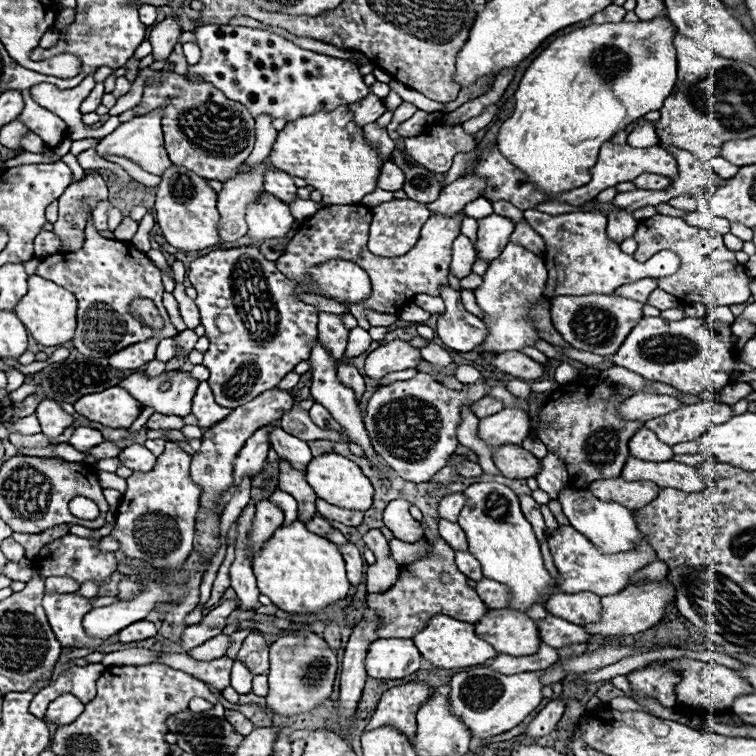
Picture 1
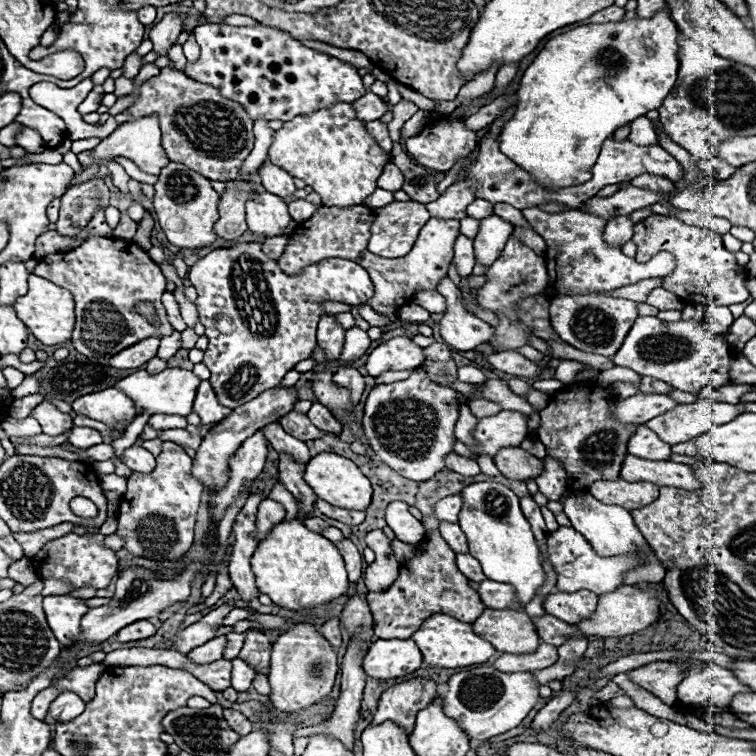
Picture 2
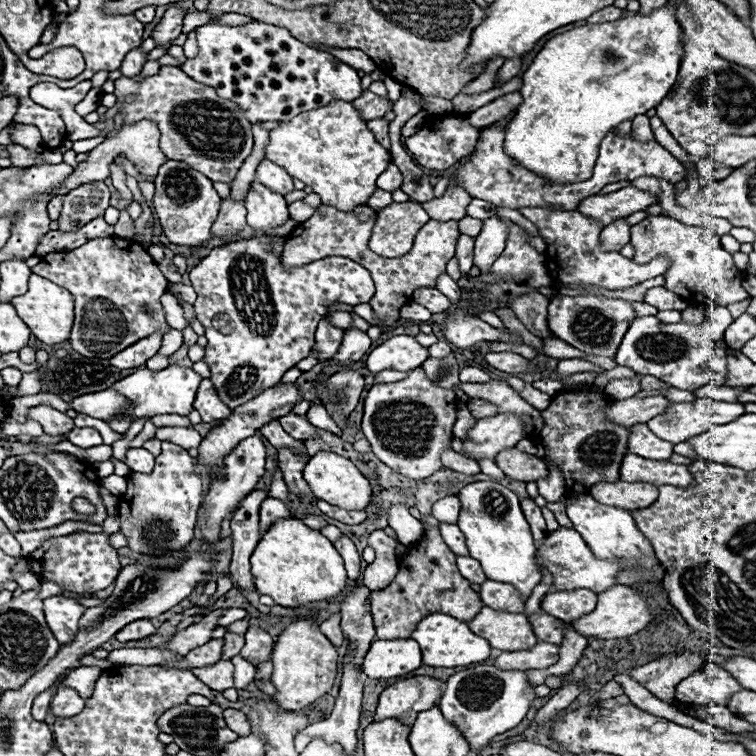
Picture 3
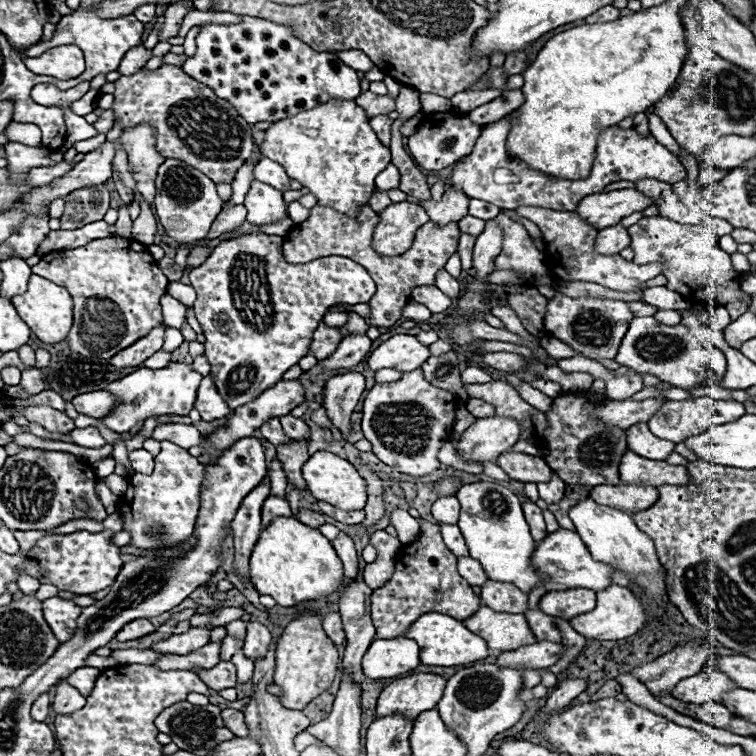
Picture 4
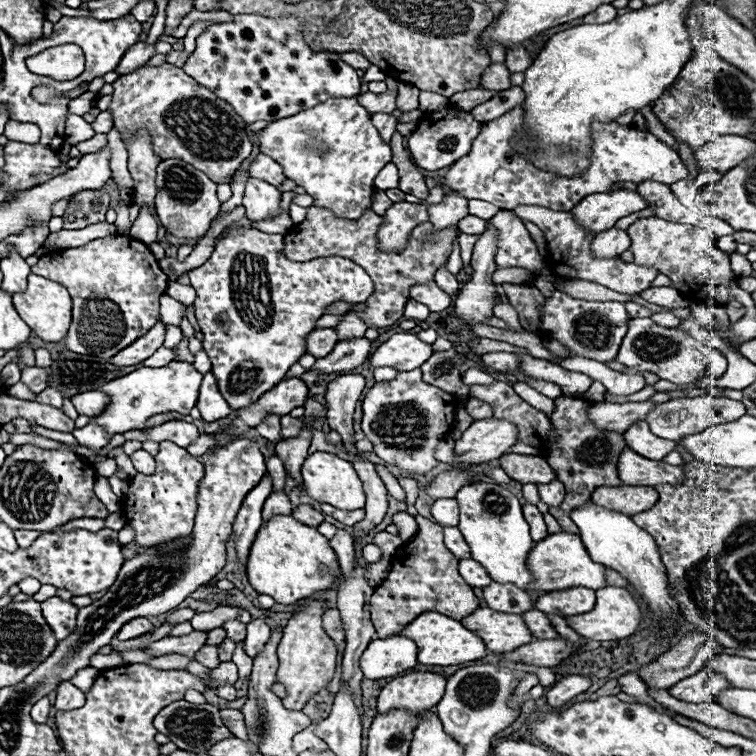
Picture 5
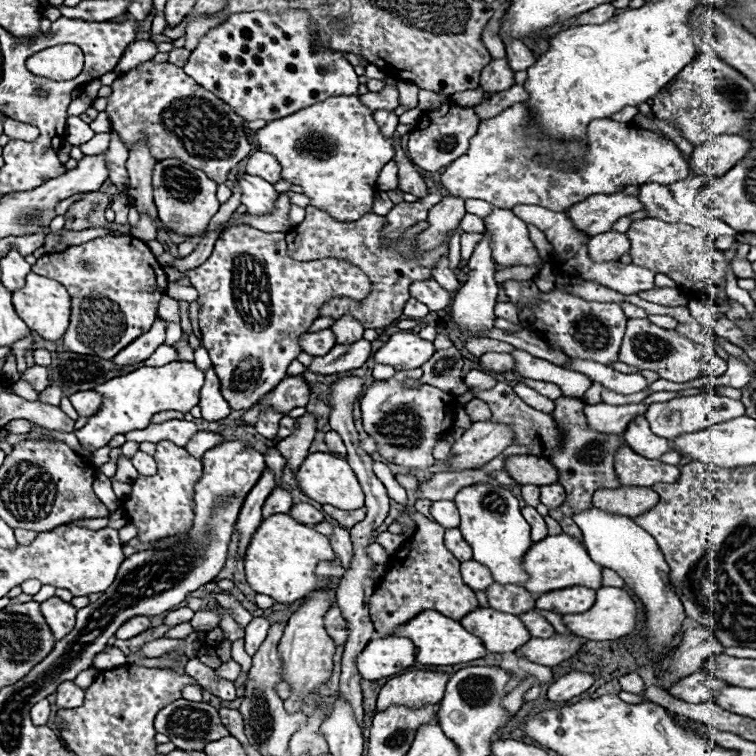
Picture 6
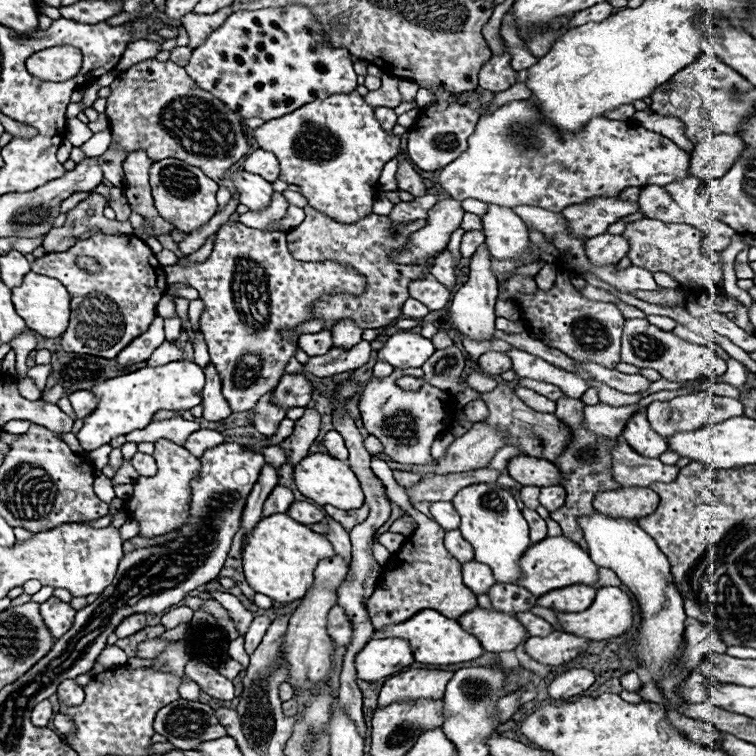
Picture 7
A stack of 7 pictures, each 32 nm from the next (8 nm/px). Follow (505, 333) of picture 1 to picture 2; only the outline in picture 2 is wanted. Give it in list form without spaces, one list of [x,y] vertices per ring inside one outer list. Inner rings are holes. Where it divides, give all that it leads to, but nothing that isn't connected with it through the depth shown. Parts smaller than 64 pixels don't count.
[[[510,236],[510,238],[508,238],[508,242],[506,242],[506,248],[504,248],[504,250],[502,250],[502,254],[500,254],[500,258],[498,258],[490,268],[488,268],[488,272],[486,272],[486,274],[488,274],[488,282],[478,290],[478,304],[480,304],[482,308],[486,308],[486,310],[494,312],[494,314],[500,318],[500,324],[498,324],[498,326],[494,326],[494,330],[496,330],[496,338],[494,338],[494,340],[490,340],[488,344],[490,344],[490,346],[506,346],[506,348],[510,348],[510,350],[520,348],[520,346],[524,346],[524,344],[526,344],[524,332],[530,332],[530,330],[528,330],[526,326],[522,326],[522,322],[520,322],[520,328],[512,324],[514,320],[518,320],[516,302],[518,302],[518,300],[522,300],[522,298],[528,298],[528,296],[534,296],[534,294],[540,294],[540,292],[542,292],[542,288],[546,288],[546,286],[548,286],[546,262],[544,262],[544,258],[542,258],[542,256],[538,256],[532,248],[528,248],[526,244],[522,244],[518,238]]]

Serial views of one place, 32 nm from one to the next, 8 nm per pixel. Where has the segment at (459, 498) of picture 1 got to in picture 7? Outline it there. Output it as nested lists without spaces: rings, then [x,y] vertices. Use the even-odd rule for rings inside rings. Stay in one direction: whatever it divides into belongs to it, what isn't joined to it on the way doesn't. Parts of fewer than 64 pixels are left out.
[[[434,502],[430,506],[430,514],[432,514],[434,522],[438,522],[446,532],[456,530],[460,526],[460,516],[450,502]]]

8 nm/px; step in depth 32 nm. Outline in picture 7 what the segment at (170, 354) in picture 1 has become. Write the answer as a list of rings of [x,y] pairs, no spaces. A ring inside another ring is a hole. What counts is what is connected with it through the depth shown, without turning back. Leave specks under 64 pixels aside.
[[[178,316],[164,318],[164,328],[166,328],[166,340],[176,340],[182,330],[182,320]]]

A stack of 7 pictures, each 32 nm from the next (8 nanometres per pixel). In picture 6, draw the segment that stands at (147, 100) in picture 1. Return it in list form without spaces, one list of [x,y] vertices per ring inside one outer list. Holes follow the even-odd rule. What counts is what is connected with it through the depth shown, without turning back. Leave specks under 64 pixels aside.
[[[142,62],[136,68],[120,74],[112,82],[112,94],[108,98],[106,114],[110,116],[112,130],[120,136],[122,144],[126,148],[132,148],[138,142],[146,142],[150,148],[150,154],[156,160],[166,160],[166,158],[178,158],[210,176],[214,182],[222,184],[226,182],[230,170],[250,154],[250,144],[246,138],[246,122],[232,112],[232,108],[218,100],[212,92],[206,92],[202,86],[198,86],[186,72],[170,62]]]

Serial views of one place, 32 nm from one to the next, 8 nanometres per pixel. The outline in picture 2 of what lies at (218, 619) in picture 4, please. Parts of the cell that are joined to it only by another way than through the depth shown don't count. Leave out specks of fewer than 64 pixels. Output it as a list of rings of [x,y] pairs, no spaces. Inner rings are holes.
[[[234,608],[223,620],[223,625],[234,625],[237,621],[251,619],[252,615],[243,608]]]

